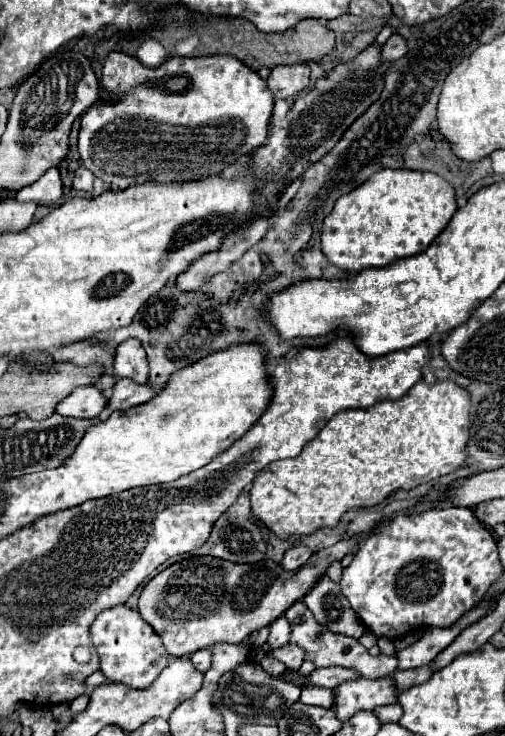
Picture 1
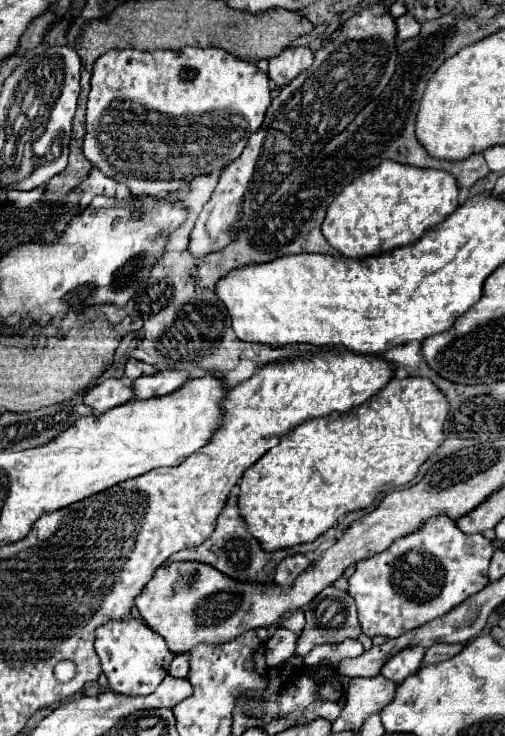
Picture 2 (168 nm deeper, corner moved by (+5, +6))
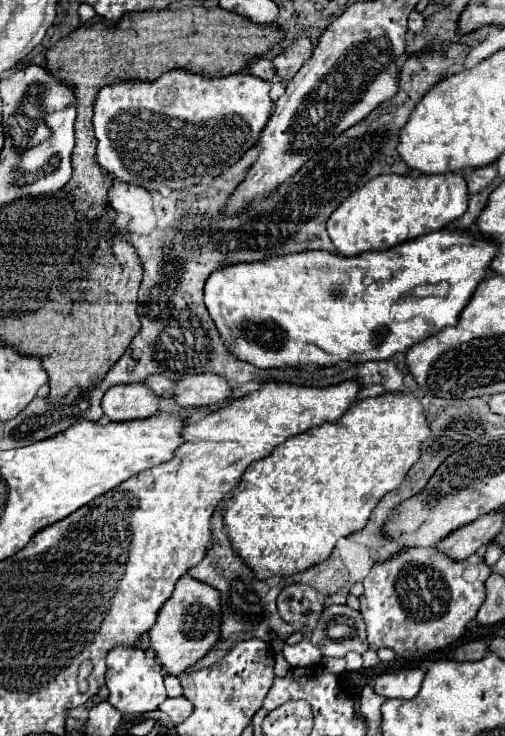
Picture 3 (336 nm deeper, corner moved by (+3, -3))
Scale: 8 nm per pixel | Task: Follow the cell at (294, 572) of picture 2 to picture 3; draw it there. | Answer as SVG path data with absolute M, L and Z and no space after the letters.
M291 584L283 588L277 596L277 608L281 618L305 636L311 634L319 612L323 612L323 604L317 600L317 590L307 584Z

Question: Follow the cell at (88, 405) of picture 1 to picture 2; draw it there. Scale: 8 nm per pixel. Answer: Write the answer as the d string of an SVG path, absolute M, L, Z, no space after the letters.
M105 379L93 389L89 389L85 395L85 403L93 407L97 413L105 413L133 399L135 399L135 393L133 393L131 383L123 383L121 379Z

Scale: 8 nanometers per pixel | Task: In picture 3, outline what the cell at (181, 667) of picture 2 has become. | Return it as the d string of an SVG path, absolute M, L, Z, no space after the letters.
M171 674L165 676L165 688L167 688L167 696L181 696L183 694L183 688L181 688L179 678L177 676L171 676Z

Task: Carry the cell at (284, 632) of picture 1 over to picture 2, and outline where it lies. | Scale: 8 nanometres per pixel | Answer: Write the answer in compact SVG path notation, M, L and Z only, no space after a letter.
M279 627L275 635L267 641L267 665L277 667L285 663L289 657L293 657L297 647L297 637L299 637L297 633Z

